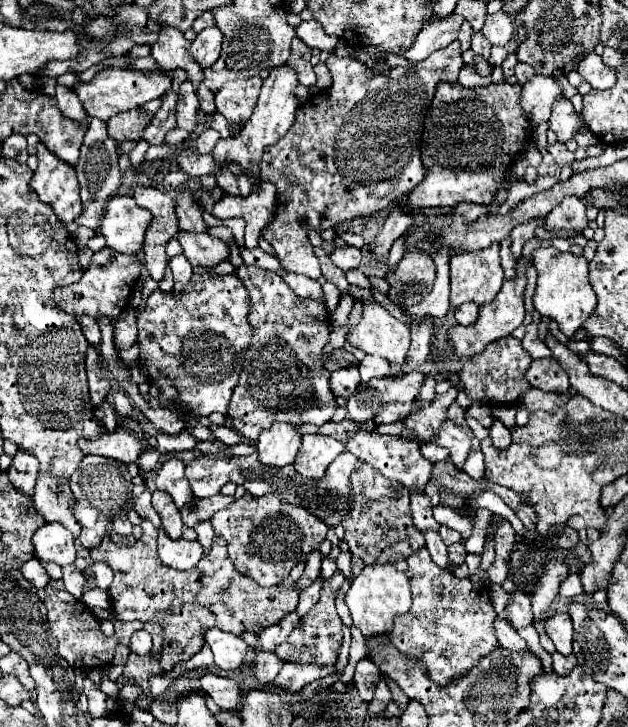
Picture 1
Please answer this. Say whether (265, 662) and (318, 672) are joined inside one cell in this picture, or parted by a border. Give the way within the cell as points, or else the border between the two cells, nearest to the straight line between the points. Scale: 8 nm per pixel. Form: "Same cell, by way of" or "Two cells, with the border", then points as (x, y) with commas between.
Two cells, with the border (272, 685), (274, 679), (278, 676), (278, 673), (282, 670), (282, 667), (286, 663)

